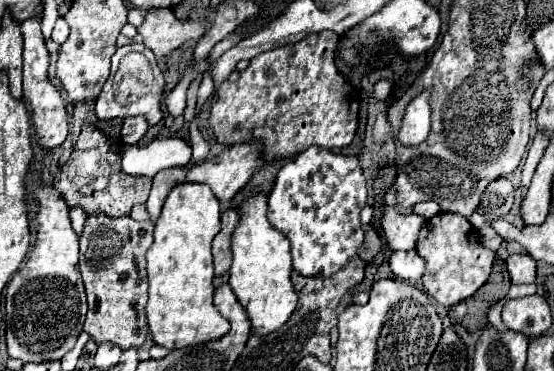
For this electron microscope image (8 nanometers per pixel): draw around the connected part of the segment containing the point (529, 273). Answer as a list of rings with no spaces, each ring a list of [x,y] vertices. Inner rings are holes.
[[[511,254],[505,264],[513,284],[531,284],[535,280],[535,260],[529,254]]]

